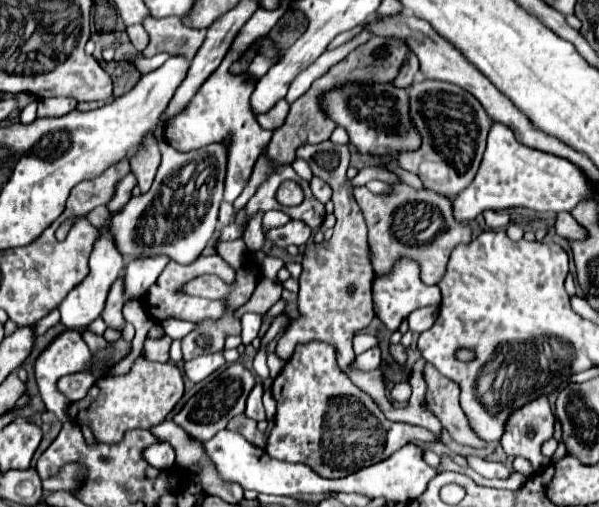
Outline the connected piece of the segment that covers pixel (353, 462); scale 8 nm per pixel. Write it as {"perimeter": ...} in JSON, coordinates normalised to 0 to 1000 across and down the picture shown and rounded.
{"perimeter":[[[511,677],[501,680],[491,692],[491,708],[477,716],[477,724],[467,732],[467,740],[454,755],[454,779],[461,787],[464,811],[461,811],[461,830],[457,846],[451,854],[451,870],[444,882],[444,893],[451,901],[467,905],[467,909],[484,909],[484,913],[511,913],[518,917],[531,937],[544,945],[564,945],[581,933],[591,933],[604,921],[624,917],[631,909],[641,909],[664,886],[671,886],[684,870],[725,870],[728,862],[708,846],[694,842],[684,834],[658,834],[648,830],[638,815],[638,807],[624,795],[624,787],[598,767],[581,740],[574,740],[558,704],[558,688],[548,677]]]}

